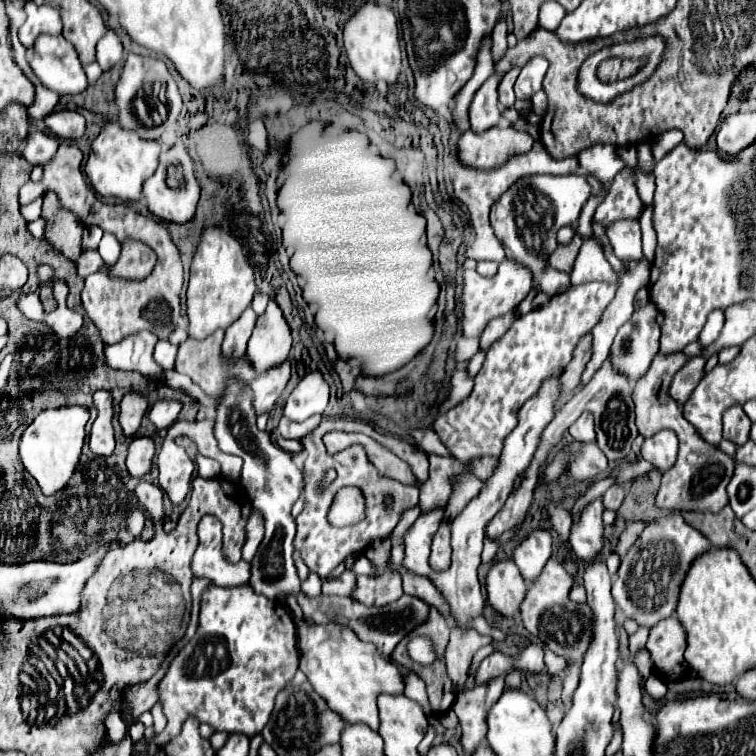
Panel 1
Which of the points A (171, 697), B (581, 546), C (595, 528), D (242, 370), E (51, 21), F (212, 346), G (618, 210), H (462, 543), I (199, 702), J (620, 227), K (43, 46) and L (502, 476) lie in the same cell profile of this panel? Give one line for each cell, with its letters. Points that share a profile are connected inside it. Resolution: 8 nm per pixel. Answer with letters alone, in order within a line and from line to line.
A I
B C
D F
E
G
H L
J
K

